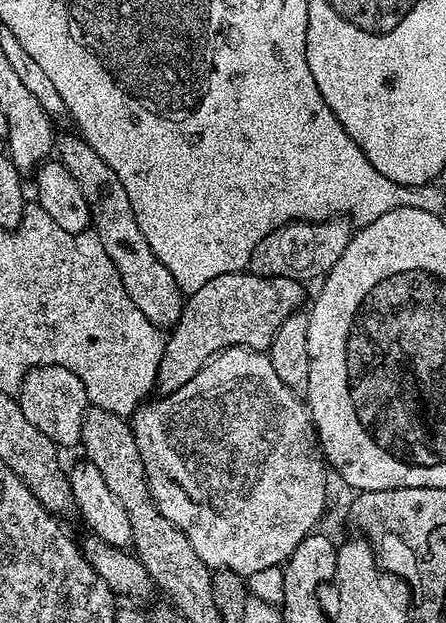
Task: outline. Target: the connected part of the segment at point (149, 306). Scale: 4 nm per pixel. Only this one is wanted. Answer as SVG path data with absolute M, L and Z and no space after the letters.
M80 134L65 135L56 140L55 155L62 165L79 181L79 189L83 189L83 197L89 206L89 222L96 231L99 241L103 241L103 249L107 249L107 257L115 261L119 269L119 277L123 281L123 289L127 289L127 297L135 301L139 313L147 317L158 329L172 329L179 321L185 309L186 292L171 277L171 271L155 257L151 245L147 245L147 237L139 229L135 221L135 213L131 209L131 201L127 197L127 189L123 189L123 181L119 181L119 173L99 157L95 149L81 138Z

